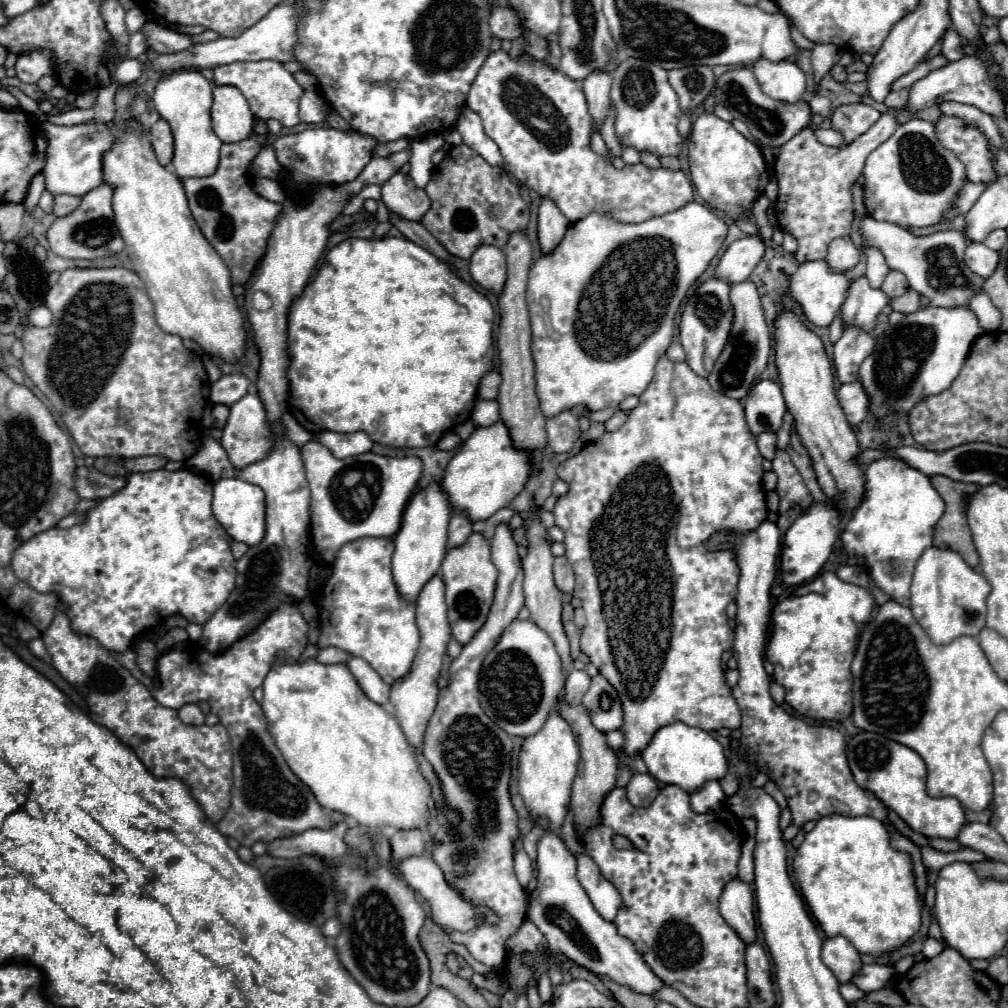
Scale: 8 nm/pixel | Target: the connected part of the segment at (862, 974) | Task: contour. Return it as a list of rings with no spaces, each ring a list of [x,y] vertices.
[[[864,964],[858,974],[852,976],[852,984],[858,986],[862,992],[870,994],[874,990],[882,990],[894,978],[894,968],[884,964]]]

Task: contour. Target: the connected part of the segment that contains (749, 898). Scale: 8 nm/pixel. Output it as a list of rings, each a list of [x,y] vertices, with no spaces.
[[[734,878],[730,880],[720,896],[720,914],[736,930],[736,934],[746,942],[756,940],[756,920],[754,920],[754,896],[746,882]]]

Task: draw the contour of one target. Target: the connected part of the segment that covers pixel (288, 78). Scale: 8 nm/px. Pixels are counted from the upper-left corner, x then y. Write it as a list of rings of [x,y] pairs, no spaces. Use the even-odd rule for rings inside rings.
[[[260,60],[260,62],[234,62],[234,64],[224,64],[220,68],[214,68],[214,84],[230,84],[236,86],[244,98],[250,104],[250,110],[254,116],[268,120],[276,118],[282,126],[296,126],[300,122],[298,118],[298,102],[304,90],[298,86],[294,76],[274,60]]]

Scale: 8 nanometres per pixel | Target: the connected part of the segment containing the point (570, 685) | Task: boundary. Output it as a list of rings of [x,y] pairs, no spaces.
[[[570,670],[568,678],[566,678],[566,688],[564,688],[562,702],[572,704],[572,706],[580,704],[582,696],[588,690],[588,684],[590,684],[590,676],[584,670]]]

